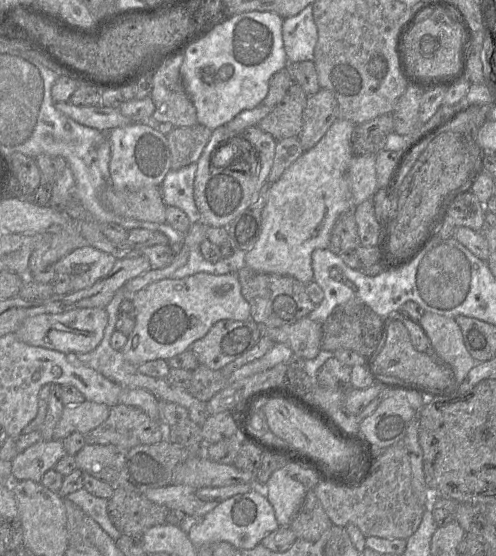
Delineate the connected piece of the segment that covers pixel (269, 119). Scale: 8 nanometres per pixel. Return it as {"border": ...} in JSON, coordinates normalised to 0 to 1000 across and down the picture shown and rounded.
{"border":[[[591,149],[571,178],[520,223],[520,230],[544,241],[556,254],[599,246],[609,232],[609,205],[621,173]]]}

